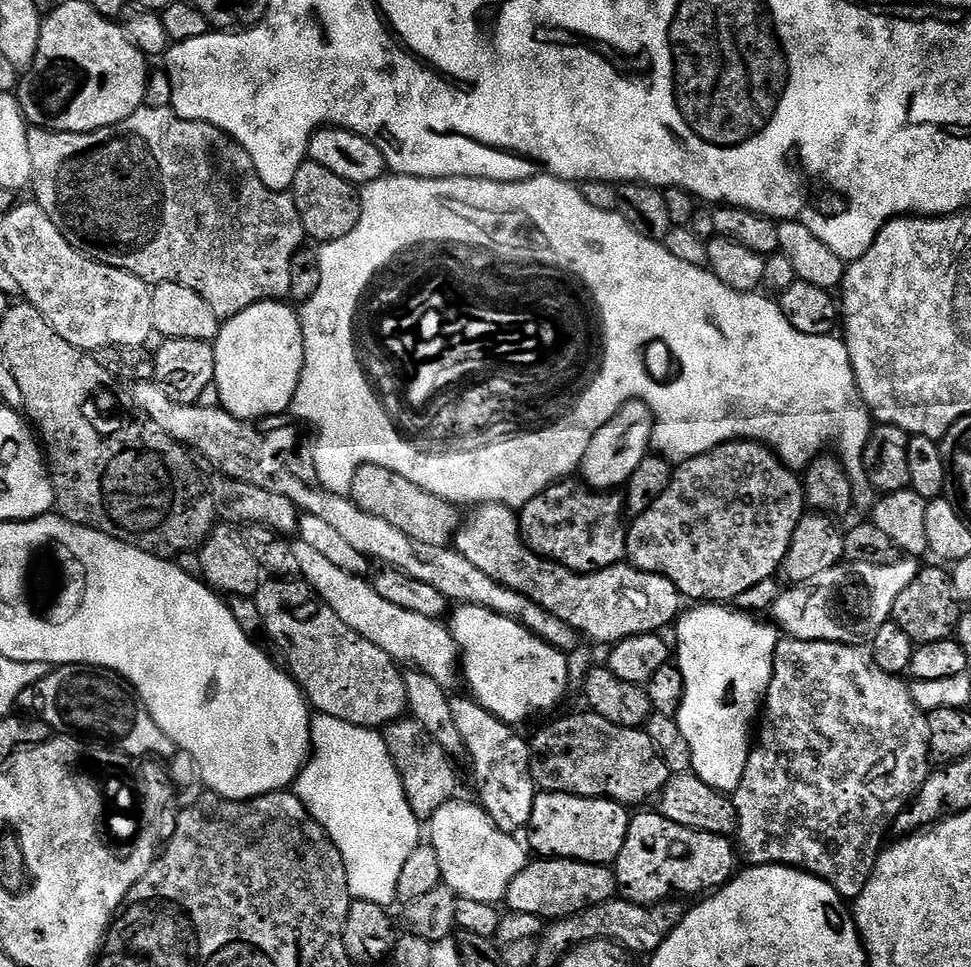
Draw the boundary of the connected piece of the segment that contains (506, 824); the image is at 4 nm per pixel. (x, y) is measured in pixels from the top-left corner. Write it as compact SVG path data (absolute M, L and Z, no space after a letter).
M463 695L452 696L450 710L454 710L454 723L458 726L458 734L462 734L465 753L469 757L472 755L472 772L480 791L478 803L503 832L519 833L519 828L527 829L531 825L538 795L531 767L526 763L530 756L526 740L516 733L519 731L513 725L490 714L471 695Z

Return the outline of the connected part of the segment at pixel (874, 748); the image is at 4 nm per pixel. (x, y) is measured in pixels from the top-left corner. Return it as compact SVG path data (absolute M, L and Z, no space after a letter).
M781 639L774 654L774 670L772 681L768 687L768 695L762 705L762 723L758 728L758 743L748 756L746 770L742 774L742 782L734 793L738 824L736 836L738 848L748 859L749 865L784 864L788 868L798 868L811 876L822 878L845 901L855 902L862 894L870 874L876 871L876 860L885 847L884 835L889 835L896 815L911 801L930 775L930 726L928 712L920 709L911 696L909 685L900 676L892 676L878 662L874 662L871 651L867 647L855 644L831 644L830 642L810 642L809 640Z

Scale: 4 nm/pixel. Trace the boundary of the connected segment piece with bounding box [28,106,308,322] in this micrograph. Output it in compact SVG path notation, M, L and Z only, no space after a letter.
M145 106L130 114L126 122L118 122L114 126L106 126L93 132L52 132L48 128L29 127L28 145L32 167L30 188L31 191L36 191L35 203L40 205L40 209L47 216L54 217L57 232L61 232L84 255L91 256L94 260L101 260L103 264L126 270L138 279L145 280L150 286L158 284L186 286L186 290L194 290L202 294L202 298L206 298L210 310L214 310L214 314L221 322L242 314L242 310L261 304L263 300L284 302L289 299L291 263L296 252L305 247L304 240L306 241L308 236L306 226L299 218L275 220L272 216L244 216L244 188L236 177L240 172L240 160L242 164L241 153L237 145L213 124L201 120L187 120L168 106L164 108Z

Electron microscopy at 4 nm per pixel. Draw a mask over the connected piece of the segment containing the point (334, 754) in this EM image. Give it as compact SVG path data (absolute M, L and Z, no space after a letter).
M313 715L310 759L296 777L294 791L307 806L308 813L324 827L326 834L338 846L346 866L346 882L352 899L385 906L396 904L403 867L422 844L422 824L410 806L383 735L375 728L354 726L333 716Z

